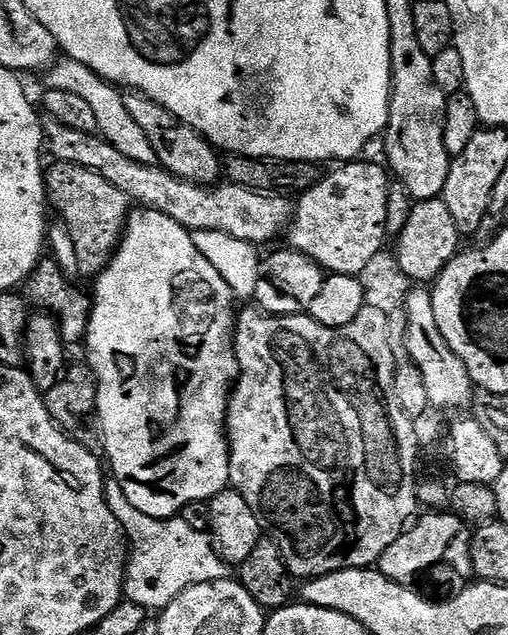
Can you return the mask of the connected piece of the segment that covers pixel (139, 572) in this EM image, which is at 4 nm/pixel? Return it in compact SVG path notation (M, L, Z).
M112 477L105 480L105 499L111 513L115 513L115 517L120 521L124 538L131 548L125 568L123 592L128 602L138 603L146 609L164 609L188 587L230 578L230 564L222 559L206 532L193 529L180 517L156 519L147 517L147 513L139 513L139 509L135 509L135 505L127 501L119 481Z

